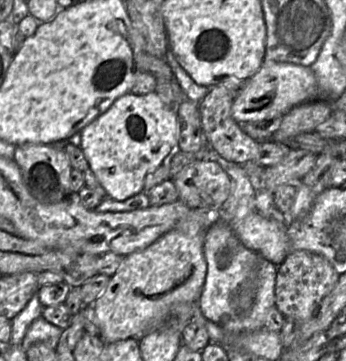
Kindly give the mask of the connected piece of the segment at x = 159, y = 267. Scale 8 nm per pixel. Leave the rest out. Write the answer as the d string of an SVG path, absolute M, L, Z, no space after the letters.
M191 209L177 225L143 250L124 257L93 309L104 344L135 338L158 329L179 303L200 304L207 274L203 244L208 230L207 212L215 209Z

